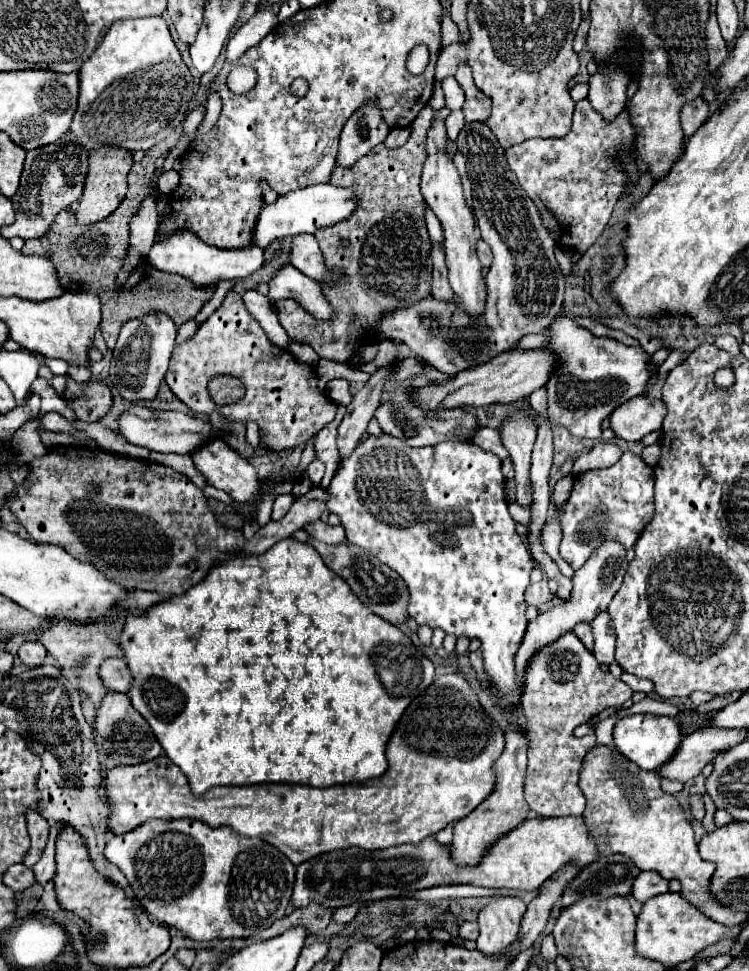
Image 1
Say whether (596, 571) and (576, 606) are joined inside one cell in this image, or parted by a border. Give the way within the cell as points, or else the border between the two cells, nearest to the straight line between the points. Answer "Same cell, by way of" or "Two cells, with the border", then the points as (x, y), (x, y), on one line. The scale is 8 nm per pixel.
Same cell, by way of (578, 608)

